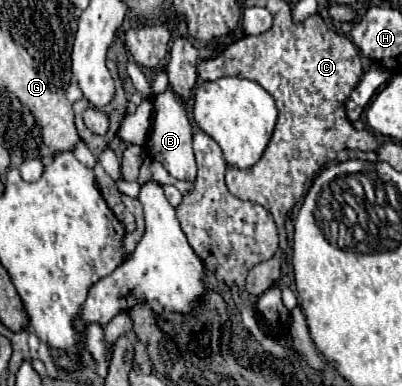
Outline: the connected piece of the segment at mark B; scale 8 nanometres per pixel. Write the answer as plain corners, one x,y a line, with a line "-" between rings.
172,88
158,94
154,100
154,120
152,120
152,130
150,130
148,138
150,138
148,144
150,144
152,158
158,160
172,178
176,178
176,180
194,180
196,178
190,122
188,122
184,104
178,100
178,96
172,92

